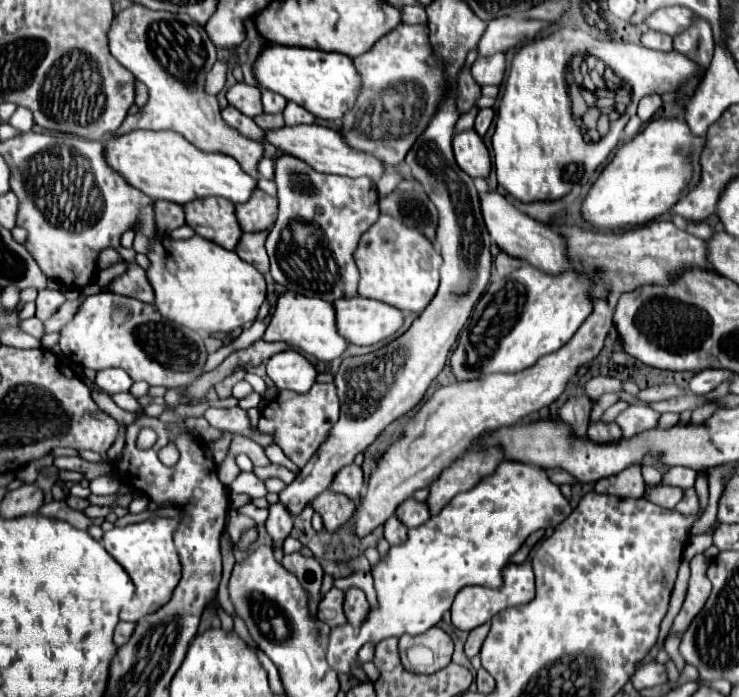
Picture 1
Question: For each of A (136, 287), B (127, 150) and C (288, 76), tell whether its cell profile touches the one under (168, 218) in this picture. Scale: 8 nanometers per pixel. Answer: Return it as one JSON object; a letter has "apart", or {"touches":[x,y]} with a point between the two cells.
{"A":"apart","B":{"touches":[170,201]},"C":"apart"}

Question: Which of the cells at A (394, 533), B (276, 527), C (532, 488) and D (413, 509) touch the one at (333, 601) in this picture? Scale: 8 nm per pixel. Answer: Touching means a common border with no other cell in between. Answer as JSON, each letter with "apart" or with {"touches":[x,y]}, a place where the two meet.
{"A":"apart","B":"apart","C":{"touches":[339,624]},"D":"apart"}

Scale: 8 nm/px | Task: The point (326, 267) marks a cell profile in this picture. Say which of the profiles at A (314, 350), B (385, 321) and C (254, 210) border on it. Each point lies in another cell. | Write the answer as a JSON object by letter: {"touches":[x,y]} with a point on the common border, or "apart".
{"A":{"touches":[310,296]},"B":{"touches":[344,297]},"C":{"touches":[276,214]}}

